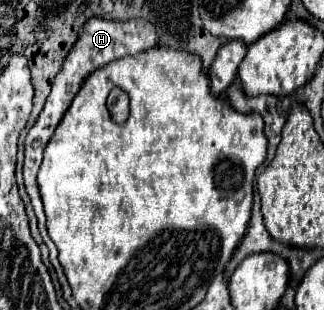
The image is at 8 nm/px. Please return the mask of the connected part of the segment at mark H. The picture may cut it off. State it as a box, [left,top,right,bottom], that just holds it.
[23,17,157,279]

